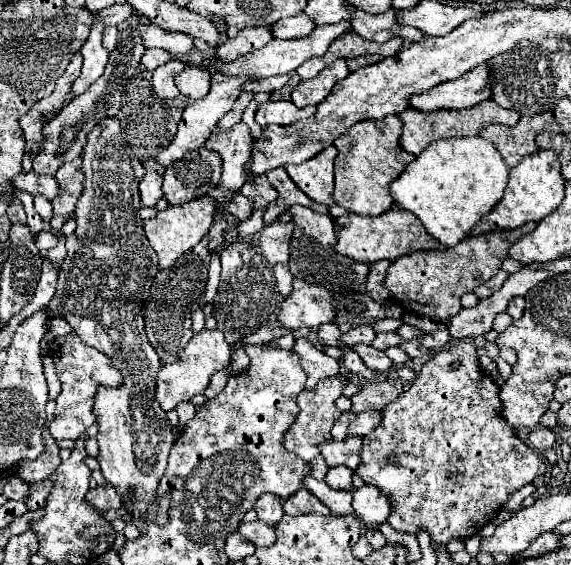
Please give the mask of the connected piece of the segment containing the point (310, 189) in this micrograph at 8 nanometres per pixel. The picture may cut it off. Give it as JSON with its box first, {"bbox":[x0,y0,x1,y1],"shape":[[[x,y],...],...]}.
{"bbox":[285,147,337,207],"shape":[[[327,147],[325,151],[317,153],[317,157],[301,165],[289,165],[285,167],[285,171],[305,195],[309,195],[317,203],[331,207],[335,205],[335,199],[333,199],[333,161],[335,157],[337,157],[337,149]]]}

